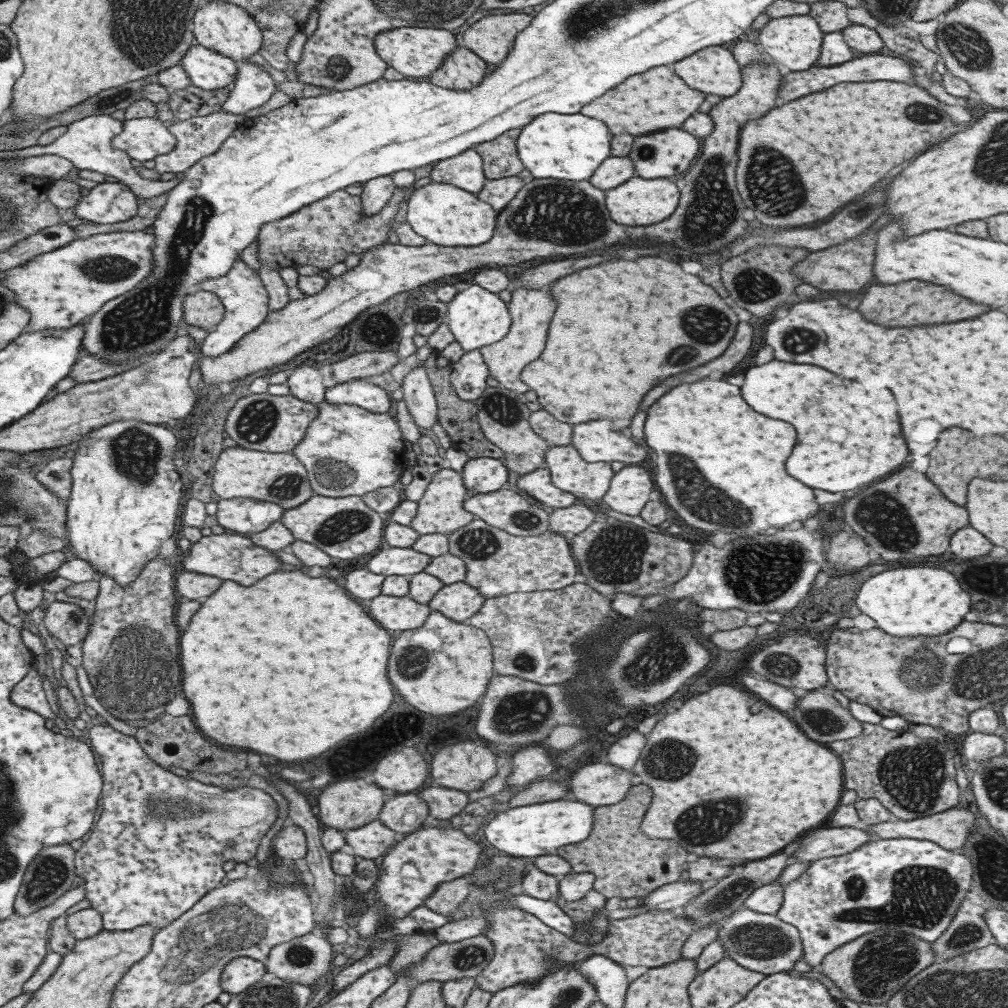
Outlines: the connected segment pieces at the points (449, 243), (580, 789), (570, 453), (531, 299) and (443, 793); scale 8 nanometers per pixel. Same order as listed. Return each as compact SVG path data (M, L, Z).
M433 181L413 190L413 193L408 196L406 201L407 214L405 214L405 222L411 227L411 230L415 234L423 236L425 240L429 240L431 244L441 247L476 247L477 244L487 242L491 238L491 234L493 234L495 218L498 216L497 212L493 211L489 204L478 200L473 193L450 184Z
M608 763L587 764L579 768L569 780L569 796L589 806L615 804L627 795L632 772Z
M573 445L550 446L544 456L553 486L584 501L601 500L612 477L609 463L585 462Z
M518 287L517 290L511 291L507 304L509 318L511 318L509 330L501 340L481 347L478 351L488 368L489 375L497 380L501 387L521 396L530 388L520 379L520 372L543 350L547 324L553 314L553 300L547 290L525 290L525 288Z
M423 788L416 795L426 802L429 819L437 820L447 820L455 816L469 800L466 793L449 788Z

